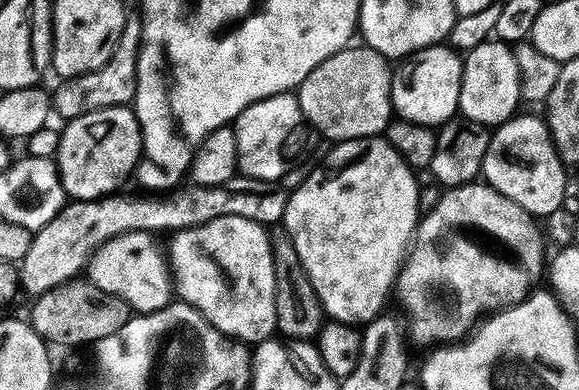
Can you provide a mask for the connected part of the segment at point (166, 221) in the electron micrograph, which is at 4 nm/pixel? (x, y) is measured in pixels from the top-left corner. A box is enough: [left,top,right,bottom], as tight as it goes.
[18,177,289,297]

